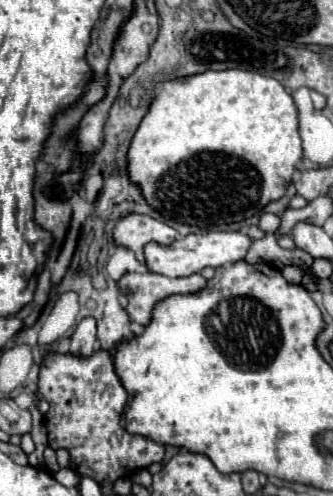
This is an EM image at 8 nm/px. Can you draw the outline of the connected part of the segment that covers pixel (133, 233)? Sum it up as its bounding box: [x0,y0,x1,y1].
[113,214,179,262]

